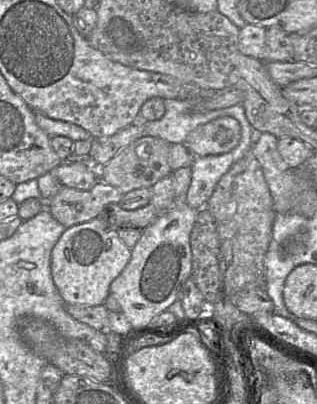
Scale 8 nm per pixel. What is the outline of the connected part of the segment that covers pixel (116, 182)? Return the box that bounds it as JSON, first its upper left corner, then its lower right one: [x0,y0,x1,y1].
[99,136,173,195]

